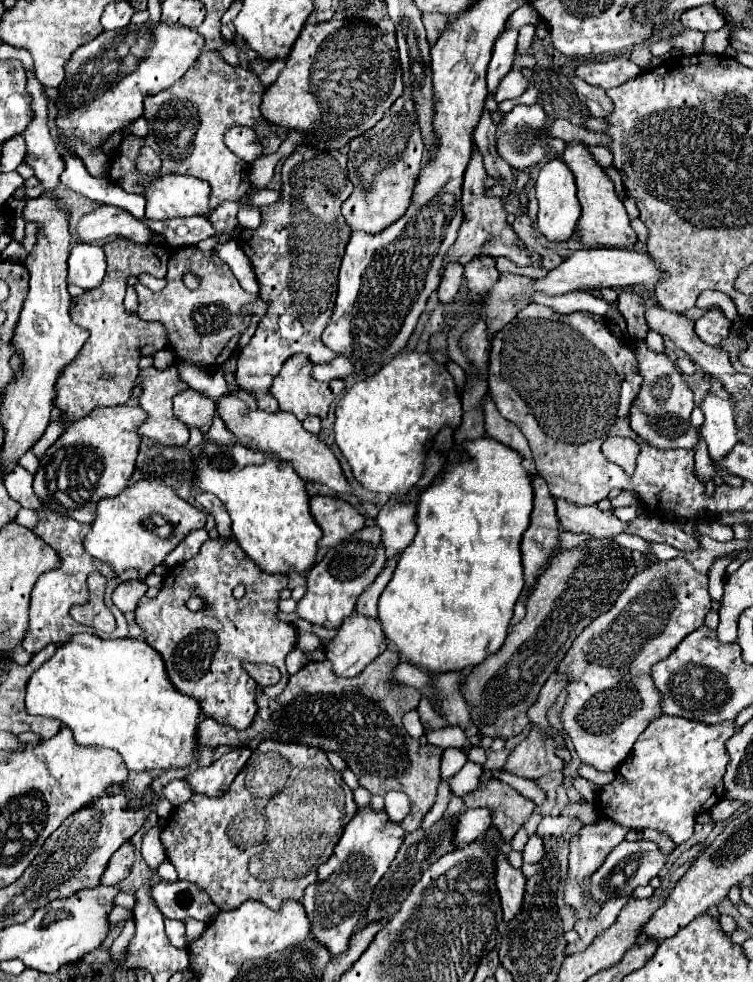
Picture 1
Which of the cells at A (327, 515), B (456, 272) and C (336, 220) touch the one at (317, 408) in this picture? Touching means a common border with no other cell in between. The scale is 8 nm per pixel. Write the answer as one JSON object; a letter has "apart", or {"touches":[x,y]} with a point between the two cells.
{"A":"apart","B":"apart","C":{"touches":[279,372]}}

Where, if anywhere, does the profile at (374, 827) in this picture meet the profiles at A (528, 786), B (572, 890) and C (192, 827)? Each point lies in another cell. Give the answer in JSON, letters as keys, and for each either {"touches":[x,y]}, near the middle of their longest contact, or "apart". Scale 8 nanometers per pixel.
{"A":"apart","B":"apart","C":{"touches":[329,857]}}

